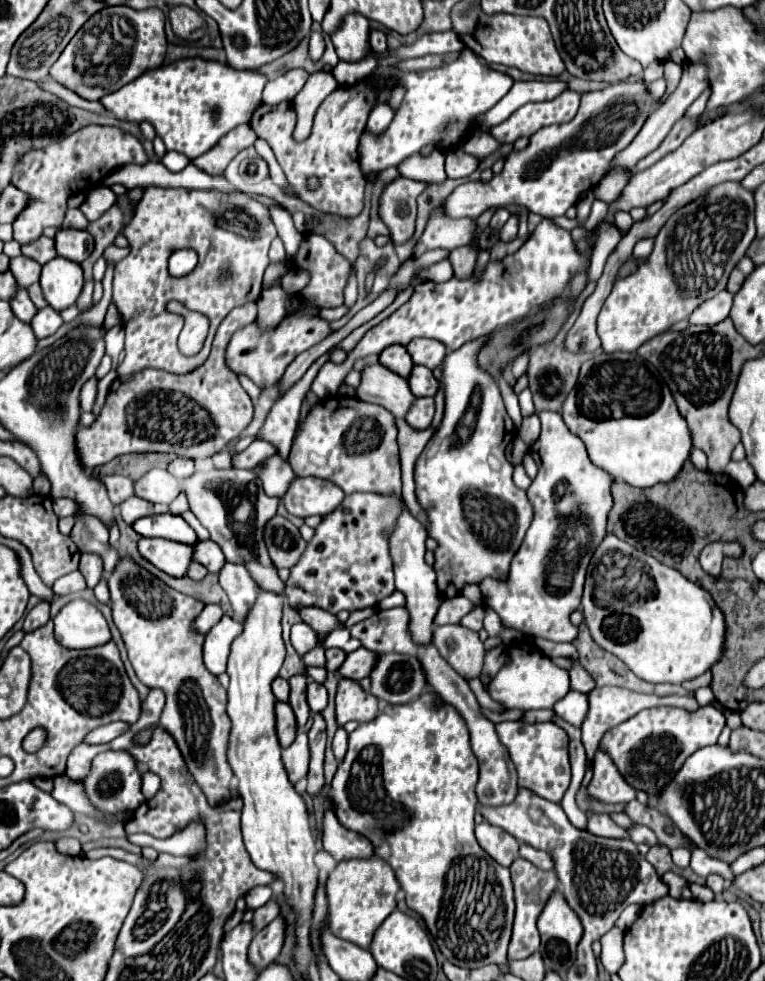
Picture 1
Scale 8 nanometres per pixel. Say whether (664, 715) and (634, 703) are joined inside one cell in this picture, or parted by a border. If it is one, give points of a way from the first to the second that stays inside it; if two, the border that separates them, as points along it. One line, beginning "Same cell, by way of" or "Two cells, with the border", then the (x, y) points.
Two cells, with the border (607, 732), (613, 726), (618, 726), (621, 722), (630, 720), (639, 712), (649, 708), (672, 706), (694, 711), (698, 707)

